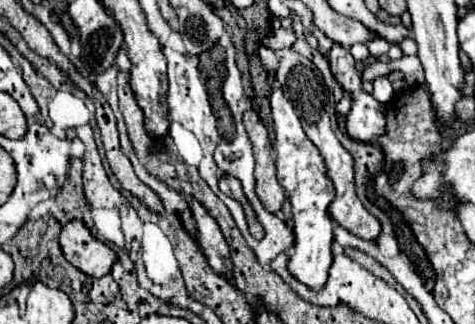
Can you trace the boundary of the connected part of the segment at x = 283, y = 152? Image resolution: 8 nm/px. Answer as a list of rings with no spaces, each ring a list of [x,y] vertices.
[[[279,85],[273,87],[269,97],[271,113],[273,113],[273,129],[275,129],[275,153],[277,153],[277,179],[285,189],[285,195],[291,201],[293,213],[293,233],[295,233],[295,261],[293,255],[289,259],[289,273],[305,283],[311,291],[321,291],[327,283],[329,269],[333,263],[331,243],[333,243],[333,221],[327,215],[327,207],[335,197],[335,189],[331,181],[325,177],[325,163],[317,151],[317,147],[307,139],[299,117],[293,111],[293,105],[283,97]]]

